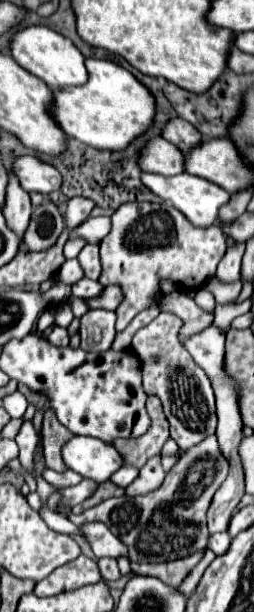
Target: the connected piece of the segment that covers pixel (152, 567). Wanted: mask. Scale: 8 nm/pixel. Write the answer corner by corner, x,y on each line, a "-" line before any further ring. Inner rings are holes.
198,550
186,558
174,560
174,562
164,562
164,564
132,564
132,570
142,576
156,576
164,580
166,584
180,586
182,580
188,576
188,572
202,560
204,550

